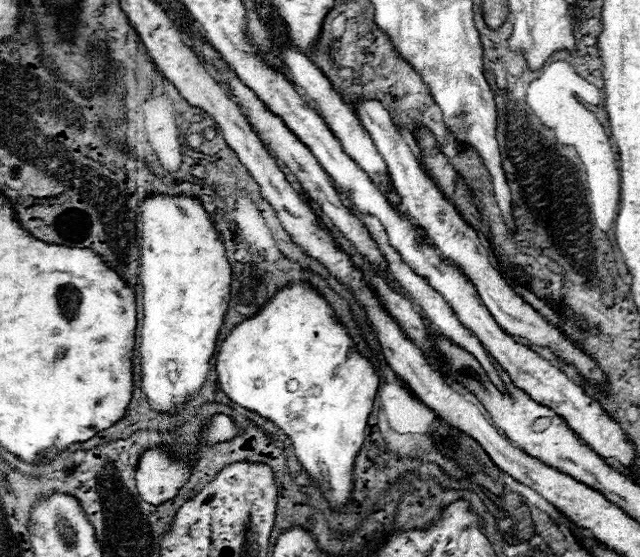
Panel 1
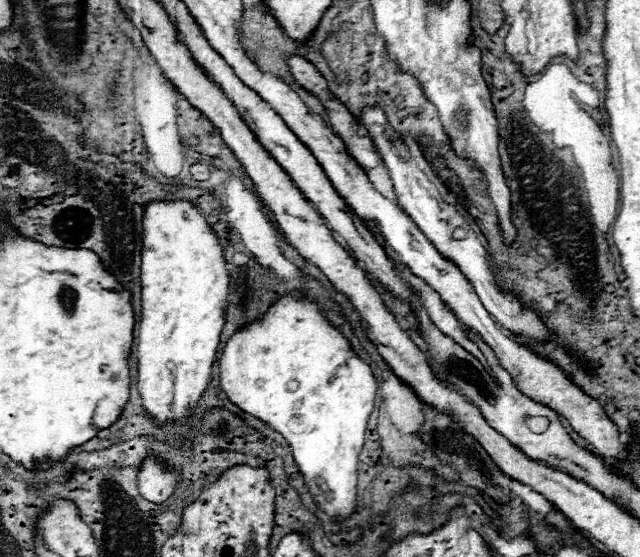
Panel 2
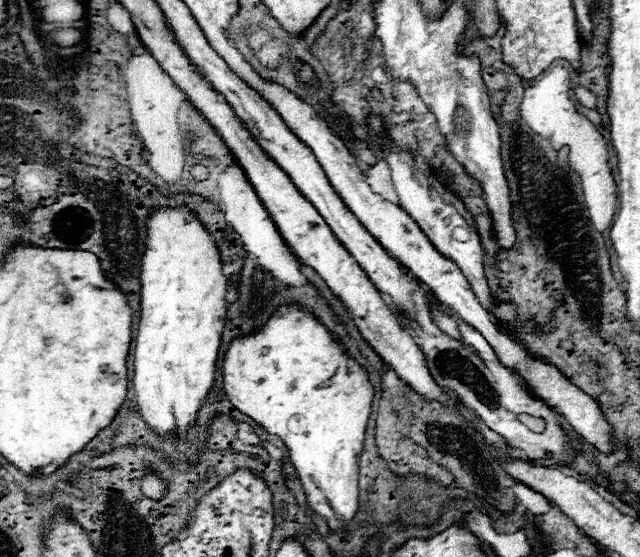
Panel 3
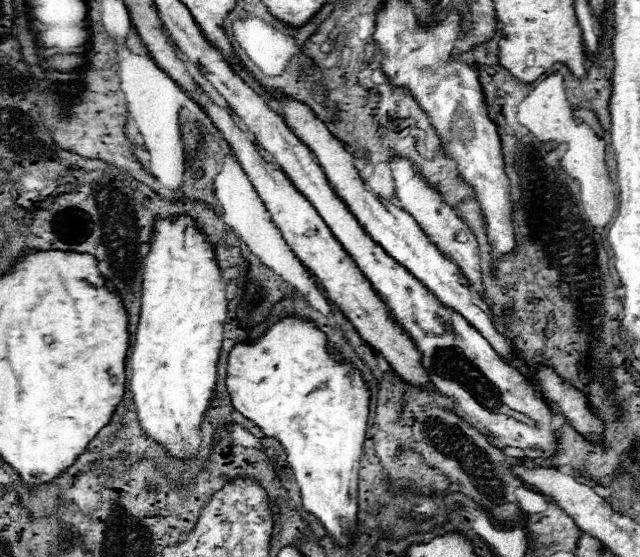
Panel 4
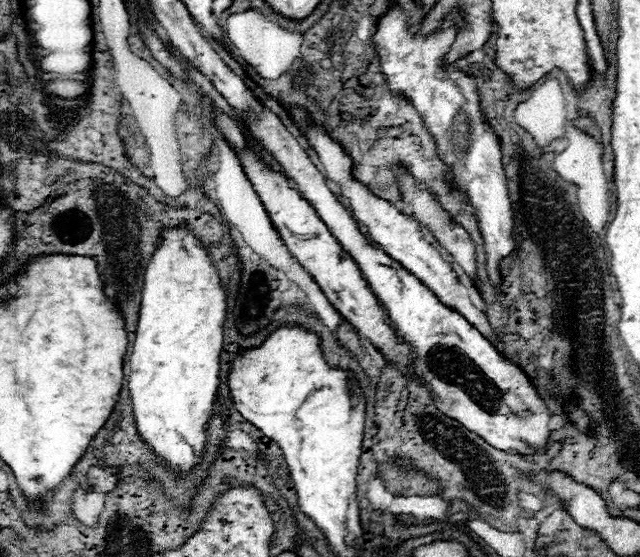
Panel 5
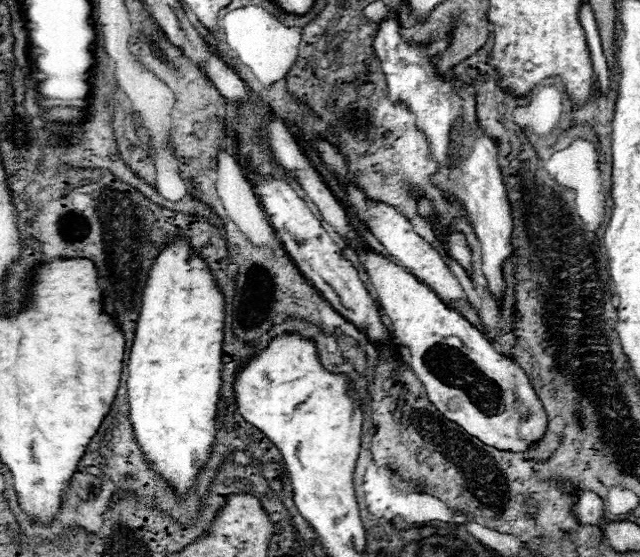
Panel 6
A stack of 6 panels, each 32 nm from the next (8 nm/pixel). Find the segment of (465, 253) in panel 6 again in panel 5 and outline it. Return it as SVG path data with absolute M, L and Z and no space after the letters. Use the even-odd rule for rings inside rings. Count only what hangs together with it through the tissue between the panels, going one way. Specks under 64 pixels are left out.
M400 174L400 188L402 188L402 192L404 192L404 200L412 204L414 216L430 228L430 232L434 234L434 238L438 240L438 244L442 246L442 250L446 250L446 252L454 258L454 262L460 264L460 266L464 268L464 272L474 280L474 276L476 276L476 260L474 260L476 248L474 248L472 240L468 238L466 230L460 228L456 222L452 222L452 218L448 216L448 212L444 212L444 210L440 208L436 196L432 196L432 194L426 192L426 190L422 190L420 184L416 184L408 174Z

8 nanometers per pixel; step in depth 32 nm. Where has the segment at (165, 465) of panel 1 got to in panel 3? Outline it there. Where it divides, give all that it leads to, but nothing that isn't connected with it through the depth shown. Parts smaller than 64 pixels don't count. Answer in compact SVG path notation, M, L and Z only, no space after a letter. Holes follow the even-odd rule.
M144 476L144 480L142 480L142 490L144 490L144 494L150 496L150 498L160 498L160 496L164 496L164 494L166 494L164 488L166 488L164 482L162 482L160 478L156 478L156 476Z

